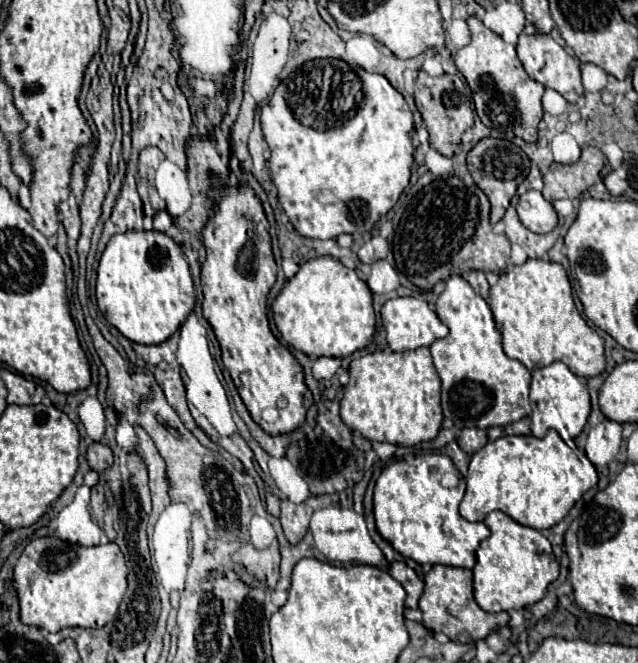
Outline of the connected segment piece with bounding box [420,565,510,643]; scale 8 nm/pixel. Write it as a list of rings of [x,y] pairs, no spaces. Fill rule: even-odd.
[[[434,565],[430,573],[424,577],[424,583],[426,587],[420,599],[420,609],[424,613],[424,621],[422,621],[424,627],[430,631],[438,629],[456,643],[476,643],[478,639],[484,639],[492,631],[506,627],[510,621],[508,613],[486,613],[476,605],[474,595],[472,595],[472,571],[470,569]]]

